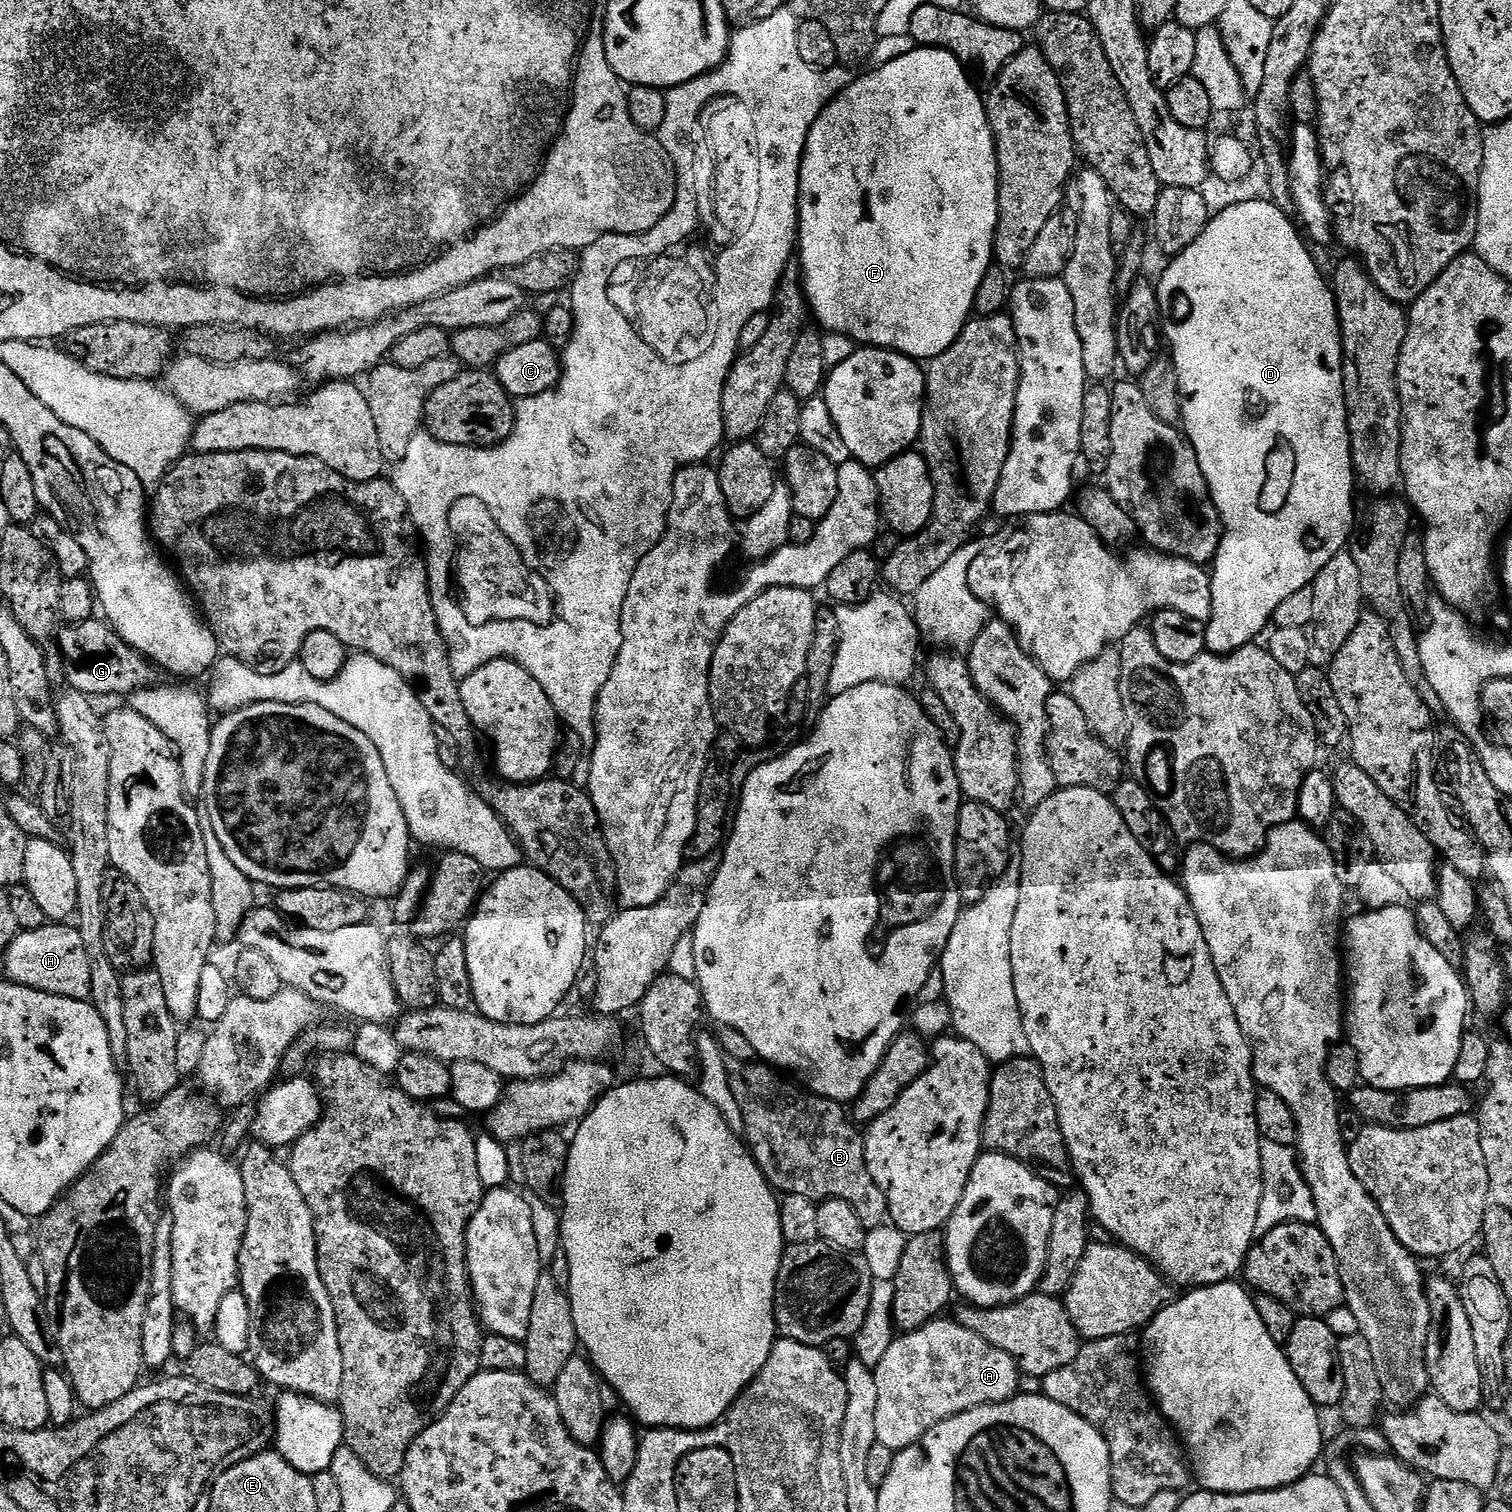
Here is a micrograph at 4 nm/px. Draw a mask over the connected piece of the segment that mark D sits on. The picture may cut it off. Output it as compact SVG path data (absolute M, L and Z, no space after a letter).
M1271 199L1264 200L1244 200L1241 204L1232 204L1229 208L1224 208L1220 213L1213 215L1209 219L1206 230L1202 230L1202 234L1198 234L1198 238L1190 246L1186 246L1186 250L1182 250L1177 256L1171 257L1168 269L1162 274L1160 280L1156 284L1156 293L1160 295L1161 301L1168 302L1168 299L1177 292L1178 295L1184 296L1184 300L1192 309L1188 312L1188 317L1181 324L1173 326L1169 332L1166 332L1166 344L1172 347L1170 358L1176 364L1176 373L1178 374L1178 382L1180 383L1180 401L1182 402L1182 428L1186 433L1188 441L1192 444L1194 454L1198 454L1198 466L1202 466L1202 474L1208 483L1208 492L1212 496L1212 504L1216 508L1217 514L1220 516L1220 526L1222 535L1220 537L1220 549L1216 551L1216 558L1210 568L1212 578L1212 616L1208 619L1204 630L1204 646L1209 653L1212 654L1227 654L1237 652L1240 648L1245 648L1248 644L1253 643L1257 639L1256 635L1267 629L1272 624L1272 615L1275 610L1290 598L1298 590L1311 585L1315 580L1316 575L1326 566L1326 562L1330 562L1330 558L1334 558L1338 553L1345 551L1346 545L1352 538L1352 527L1356 525L1356 510L1357 505L1352 504L1352 495L1355 494L1356 488L1358 492L1358 481L1352 466L1352 451L1350 450L1350 434L1348 433L1348 411L1344 405L1344 347L1340 345L1340 319L1336 313L1336 298L1332 294L1329 281L1326 276L1320 273L1320 268L1316 265L1314 257L1308 253L1309 245L1306 243L1305 237L1302 235L1301 229L1294 223L1293 217L1289 215L1285 209L1280 208L1277 204L1273 204Z

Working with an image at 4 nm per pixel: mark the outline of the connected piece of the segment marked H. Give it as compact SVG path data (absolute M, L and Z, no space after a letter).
M46 922L38 930L20 932L2 957L3 975L13 984L21 984L46 994L88 1000L91 994L90 963L83 948L82 935L68 922Z

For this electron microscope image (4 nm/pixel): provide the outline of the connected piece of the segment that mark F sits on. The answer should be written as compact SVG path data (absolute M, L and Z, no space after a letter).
M917 46L917 47L916 47L916 48L915 48L915 49L914 49L914 50L913 50L913 51L912 51L912 52L911 52L911 53L910 53L910 54L902 54L902 58L894 58L894 59L893 59L893 60L891 60L891 61L890 61L890 62L886 62L886 63L885 63L885 64L881 64L881 65L879 65L879 66L876 66L876 67L873 67L873 68L872 68L872 69L871 69L871 70L872 70L872 71L873 71L873 72L868 72L868 73L866 73L866 74L865 74L865 76L860 76L860 77L858 77L858 78L857 78L857 80L856 80L856 81L854 81L854 82L853 82L853 84L852 84L852 85L850 85L850 86L849 86L849 88L848 88L848 89L846 89L846 90L845 90L845 92L840 92L840 91L837 91L837 92L836 92L836 93L835 93L835 95L833 95L833 97L832 97L832 100L831 100L831 101L830 101L830 103L828 103L828 104L827 104L827 105L826 105L826 106L825 106L825 107L824 107L824 109L823 109L823 110L822 110L822 114L821 114L821 115L820 115L820 116L819 116L819 117L818 117L818 118L817 118L817 120L816 120L816 121L815 121L815 122L814 122L814 126L813 126L813 127L812 127L812 129L811 129L811 130L810 130L810 134L809 134L809 135L808 135L808 137L807 137L807 138L806 138L806 146L805 146L805 147L804 147L804 157L803 157L803 158L802 158L802 162L801 162L801 163L800 163L800 227L799 227L799 229L798 229L798 263L799 263L799 265L800 265L800 270L801 270L801 273L802 273L802 279L803 279L803 281L804 281L804 294L805 294L805 297L806 297L806 299L807 299L807 301L808 301L808 307L809 307L809 309L810 309L810 312L811 312L811 315L812 315L812 316L813 316L813 317L814 317L814 320L817 320L817 322L818 322L818 323L820 323L820 324L821 324L821 325L820 325L820 324L818 324L818 323L816 323L816 324L817 324L817 325L819 325L819 327L820 327L820 328L821 328L821 329L824 329L824 330L827 330L827 331L828 331L828 332L837 332L837 333L838 333L838 334L842 334L842 335L843 335L843 336L849 336L849 337L850 337L850 339L852 339L852 340L855 340L855 341L856 341L856 343L857 343L857 345L860 345L860 346L871 346L871 347L873 347L873 348L886 348L886 349L888 349L888 351L890 351L890 352L901 352L901 353L902 353L902 354L903 354L903 356L908 356L908 357L909 357L909 358L910 358L910 359L911 359L911 360L915 360L915 361L917 361L917 362L927 362L927 361L929 361L929 360L932 360L932 359L933 359L933 358L934 358L934 357L936 357L936 356L941 356L941 354L942 354L942 353L943 353L943 352L944 352L944 351L945 351L945 350L946 350L946 349L948 349L948 348L949 348L949 347L950 347L950 346L951 346L951 344L953 344L953 343L954 343L954 342L955 342L955 341L956 341L956 339L957 339L957 338L959 338L959 336L960 336L960 331L961 331L961 330L962 330L962 329L964 329L964 326L965 326L965 324L967 324L967 323L968 323L968 321L969 321L969 319L970 319L970 317L971 317L971 316L972 316L972 315L973 315L973 312L974 312L974 294L978 294L978 286L982 286L982 278L983 278L983 277L984 277L984 276L985 276L985 275L986 275L986 274L987 274L987 272L988 272L988 269L989 269L989 268L991 268L991 267L993 267L993 264L994 264L994 257L993 257L993 255L992 255L992 244L993 244L993 242L994 242L994 241L995 241L995 240L996 240L996 227L997 227L997 226L998 226L998 162L997 162L997 161L996 161L996 143L995 143L995 142L994 142L994 138L993 138L993 137L992 137L992 131L991 131L991 130L990 130L990 122L989 122L989 121L988 121L988 110L987 110L987 107L986 107L986 100L985 100L985 97L984 97L984 96L983 96L983 95L981 95L981 93L980 93L980 96L979 96L979 94L978 94L978 93L976 93L976 88L975 88L975 86L976 86L976 87L977 87L977 85L976 85L976 84L975 84L975 83L974 83L974 80L973 80L973 77L971 77L971 76L969 76L969 75L968 75L968 69L967 69L967 68L965 68L965 67L964 67L964 65L963 65L963 64L961 64L961 62L960 62L960 59L959 59L959 58L958 58L958 57L956 57L956 56L955 56L955 55L954 55L954 54L950 54L950 53L949 53L949 52L947 52L947 51L946 51L946 50L942 50L942 49L941 49L941 48L925 48L925 47L923 47L923 46Z

